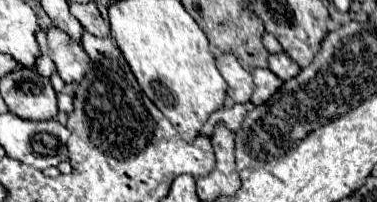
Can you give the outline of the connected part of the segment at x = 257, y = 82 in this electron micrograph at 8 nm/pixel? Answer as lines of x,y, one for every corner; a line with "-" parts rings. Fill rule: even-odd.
254,69
252,77
254,77
254,95
252,95
254,105
266,103
278,91
278,87
284,83
270,69

